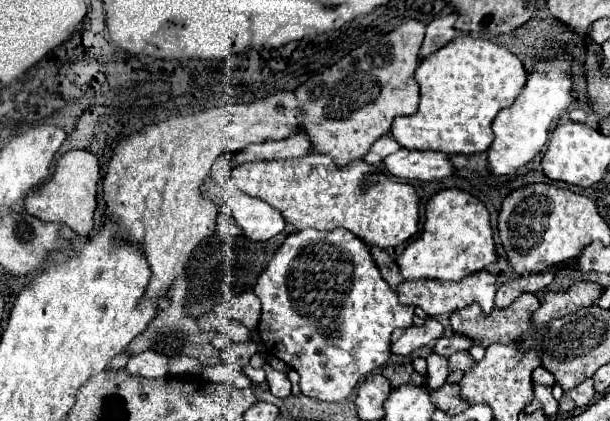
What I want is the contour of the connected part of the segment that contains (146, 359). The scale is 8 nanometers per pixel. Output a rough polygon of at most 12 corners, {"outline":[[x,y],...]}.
{"outline":[[153,350],[129,358],[125,370],[133,376],[167,376],[169,358]]}

